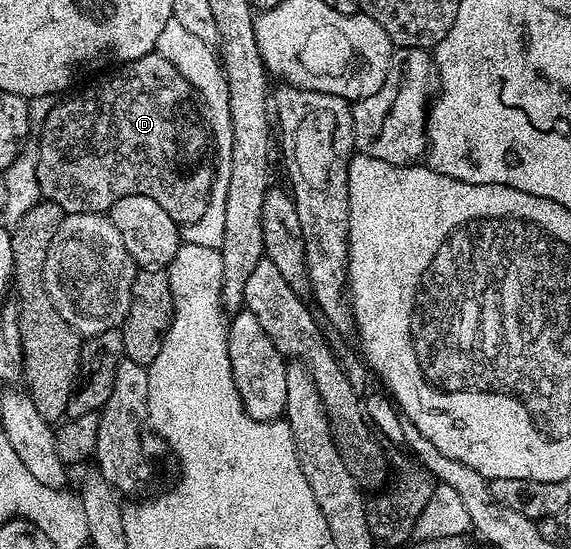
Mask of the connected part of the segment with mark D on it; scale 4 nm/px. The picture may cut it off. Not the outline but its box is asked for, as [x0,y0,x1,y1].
[35,51,213,224]

